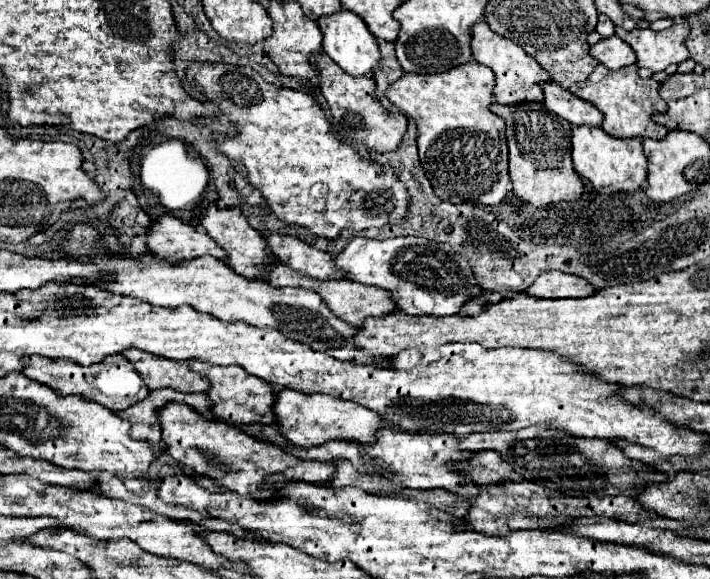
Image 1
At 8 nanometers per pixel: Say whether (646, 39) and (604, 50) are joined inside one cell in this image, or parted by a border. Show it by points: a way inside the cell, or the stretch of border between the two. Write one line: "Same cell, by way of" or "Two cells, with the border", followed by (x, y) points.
Two cells, with the border (615, 33), (620, 38), (622, 38), (624, 42), (627, 42), (634, 49), (635, 55), (637, 56), (637, 64)

